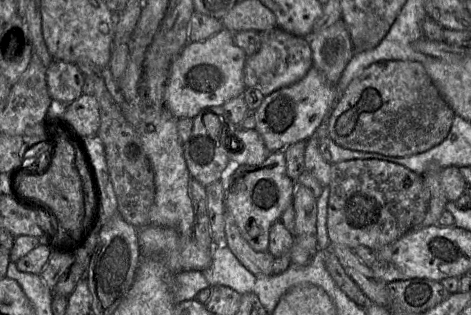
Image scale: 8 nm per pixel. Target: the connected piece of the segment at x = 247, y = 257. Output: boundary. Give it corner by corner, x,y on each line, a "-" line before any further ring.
227,210
224,219
227,247
240,263
254,275
272,275
275,257
268,251
255,251
241,236
233,216

